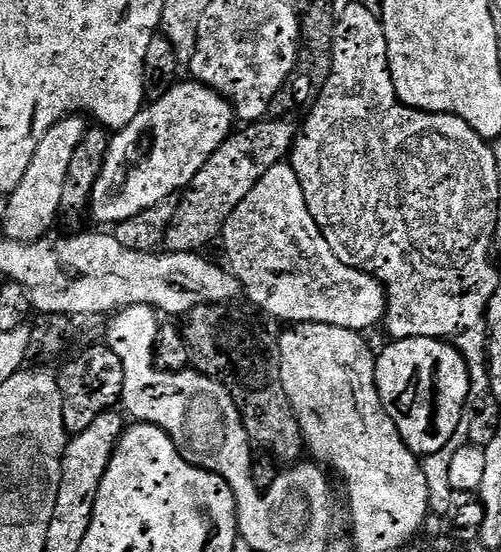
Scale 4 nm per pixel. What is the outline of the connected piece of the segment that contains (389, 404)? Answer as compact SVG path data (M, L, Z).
M398 339L388 344L376 356L377 388L383 401L383 409L395 421L395 429L403 437L413 454L424 457L439 452L454 436L461 416L470 402L468 367L463 356L452 342L439 339Z

